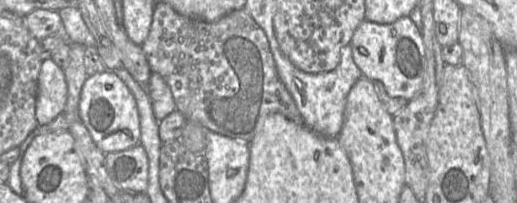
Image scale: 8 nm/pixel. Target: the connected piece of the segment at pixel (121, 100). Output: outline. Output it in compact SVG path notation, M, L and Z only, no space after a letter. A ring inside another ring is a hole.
M107 69L87 77L81 91L79 114L93 141L104 153L127 150L140 144L140 119L136 100L115 71Z

